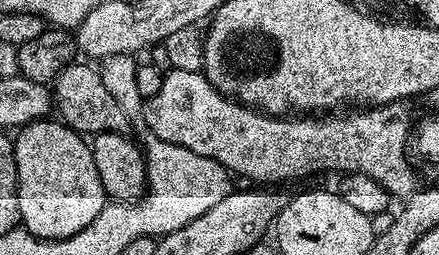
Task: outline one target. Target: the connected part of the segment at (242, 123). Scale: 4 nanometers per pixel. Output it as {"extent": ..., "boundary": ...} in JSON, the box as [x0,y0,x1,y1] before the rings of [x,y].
{"extent":[143,69,419,197],"boundary":[[[177,69],[170,70],[168,74],[164,76],[159,85],[159,93],[155,93],[155,97],[144,100],[143,106],[145,106],[145,123],[149,126],[149,131],[153,134],[154,140],[170,143],[176,147],[182,147],[187,149],[191,153],[199,153],[199,157],[204,159],[210,159],[215,161],[226,171],[232,173],[234,176],[242,175],[245,179],[254,179],[254,184],[257,185],[277,185],[273,183],[285,183],[288,179],[299,179],[303,175],[313,175],[317,170],[321,171],[339,171],[338,173],[350,173],[365,174],[367,177],[375,182],[379,182],[382,188],[389,193],[390,196],[396,197],[408,197],[418,190],[419,183],[417,183],[417,175],[413,172],[414,164],[411,162],[409,156],[406,154],[406,136],[407,125],[401,119],[388,119],[384,115],[384,110],[381,109],[357,109],[352,113],[345,113],[342,119],[333,119],[337,117],[325,117],[320,123],[320,118],[317,117],[274,117],[272,115],[264,114],[256,109],[246,107],[234,100],[226,99],[225,96],[220,95],[216,89],[209,84],[204,74],[200,70],[194,69],[194,71],[177,71]]]}

